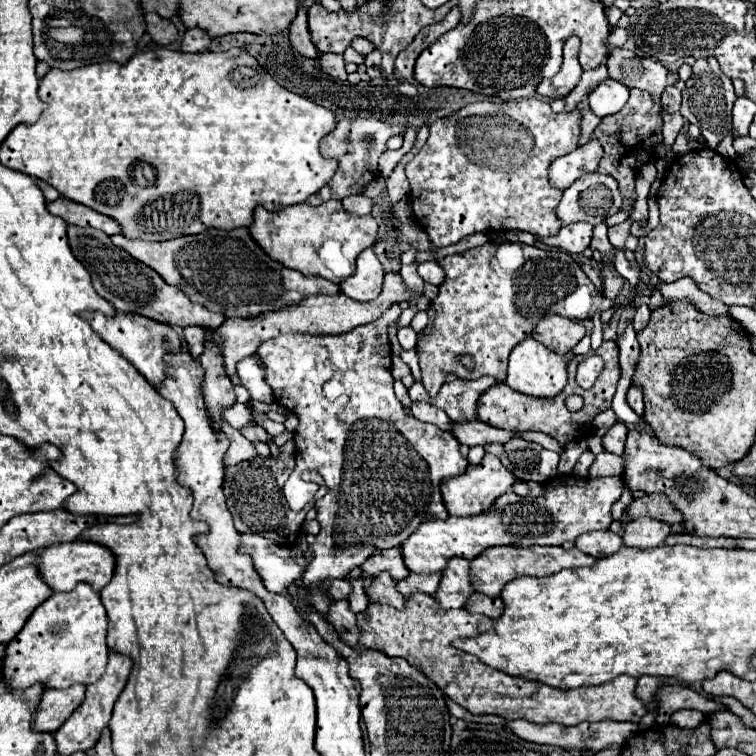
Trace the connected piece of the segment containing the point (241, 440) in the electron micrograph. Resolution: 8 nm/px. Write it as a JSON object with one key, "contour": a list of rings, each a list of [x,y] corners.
{"contour":[[[222,421],[220,425],[222,425],[222,431],[230,439],[230,447],[228,447],[226,455],[224,455],[224,463],[226,465],[236,465],[240,461],[248,461],[248,459],[254,459],[258,455],[256,449],[254,449],[254,445],[238,429],[234,429],[226,421]]]}

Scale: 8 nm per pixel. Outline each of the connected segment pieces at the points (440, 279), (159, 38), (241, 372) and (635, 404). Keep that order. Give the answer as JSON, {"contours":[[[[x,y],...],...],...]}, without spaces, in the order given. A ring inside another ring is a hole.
{"contours":[[[[426,261],[418,265],[418,275],[426,281],[432,283],[436,287],[440,287],[440,283],[444,283],[444,269],[436,263],[436,261]]],[[[146,13],[146,23],[148,23],[148,33],[152,37],[152,41],[156,41],[158,45],[170,45],[178,39],[178,29],[174,27],[172,21],[162,19],[156,13]]],[[[256,355],[240,361],[236,365],[238,369],[238,377],[242,379],[242,385],[250,391],[252,399],[264,401],[264,403],[272,403],[272,391],[268,387],[268,383],[264,381],[264,363],[260,363],[260,359],[256,359]]],[[[630,385],[630,389],[628,389],[628,403],[630,403],[630,407],[642,417],[644,415],[644,401],[642,401],[642,391],[640,391],[640,387],[636,387],[636,385]]]]}

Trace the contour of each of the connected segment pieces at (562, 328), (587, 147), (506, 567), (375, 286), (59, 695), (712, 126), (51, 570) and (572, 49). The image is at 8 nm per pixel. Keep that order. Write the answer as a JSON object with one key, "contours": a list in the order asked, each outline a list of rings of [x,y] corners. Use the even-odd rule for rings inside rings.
{"contours":[[[[546,315],[540,319],[538,327],[532,331],[532,339],[540,341],[554,353],[568,353],[574,349],[574,345],[586,335],[586,329],[566,317],[560,315]]],[[[588,141],[582,147],[574,149],[572,153],[558,157],[550,165],[550,183],[556,189],[566,189],[576,179],[582,177],[582,173],[594,173],[600,159],[602,159],[602,145],[598,141]]],[[[532,545],[528,549],[522,547],[492,547],[486,549],[482,555],[478,555],[476,559],[470,561],[470,569],[472,569],[472,585],[476,587],[478,593],[484,593],[488,597],[498,597],[502,587],[518,577],[546,577],[552,573],[558,573],[560,569],[570,569],[570,567],[586,567],[586,565],[594,565],[594,557],[578,551],[576,547],[566,551],[562,547],[540,547],[540,545]]],[[[366,249],[358,255],[358,267],[352,277],[340,283],[342,293],[354,301],[372,301],[380,293],[384,283],[384,269],[372,249]]],[[[72,685],[68,689],[44,689],[40,707],[34,715],[34,729],[54,733],[84,701],[84,685]]],[[[698,59],[692,67],[692,77],[686,81],[686,89],[682,91],[682,117],[700,127],[700,133],[710,149],[716,149],[718,143],[730,133],[732,129],[732,107],[734,107],[736,95],[732,81],[722,75],[716,59]]],[[[72,541],[72,543],[60,543],[46,547],[44,551],[38,553],[38,573],[42,581],[54,591],[54,593],[64,593],[72,591],[78,583],[90,583],[94,591],[100,591],[114,573],[114,555],[110,549],[98,545],[98,543],[88,543],[88,541]]],[[[571,36],[564,43],[564,61],[560,71],[552,77],[552,79],[544,79],[540,81],[540,87],[536,87],[536,91],[542,97],[566,97],[580,81],[582,75],[582,67],[578,59],[580,50],[580,39]]]]}

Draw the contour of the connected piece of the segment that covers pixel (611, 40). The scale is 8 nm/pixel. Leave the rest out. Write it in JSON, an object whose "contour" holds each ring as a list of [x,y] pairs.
{"contour":[[[614,29],[614,31],[608,35],[608,39],[606,39],[608,55],[610,55],[610,51],[614,51],[616,47],[622,47],[622,45],[626,43],[626,39],[628,39],[628,31],[626,31],[626,29]]]}

